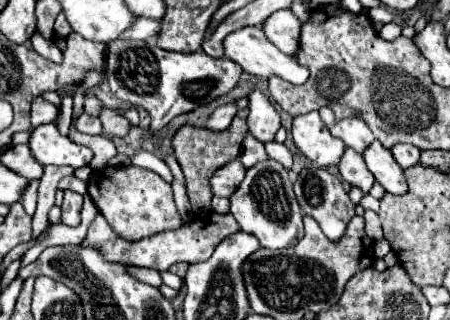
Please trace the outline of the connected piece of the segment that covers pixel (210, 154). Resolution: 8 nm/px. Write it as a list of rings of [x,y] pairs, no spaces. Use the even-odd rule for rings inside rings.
[[[239,110],[231,122],[231,126],[227,130],[221,130],[221,132],[215,132],[215,130],[207,130],[207,128],[197,128],[197,126],[191,126],[191,124],[185,124],[183,128],[179,128],[171,140],[171,146],[173,146],[173,152],[175,152],[175,158],[185,174],[185,185],[187,196],[189,196],[189,202],[191,202],[191,208],[193,212],[199,212],[199,210],[209,210],[211,208],[211,190],[209,190],[209,178],[211,174],[225,166],[227,162],[235,160],[241,152],[241,142],[247,134],[247,118],[249,110]]]

